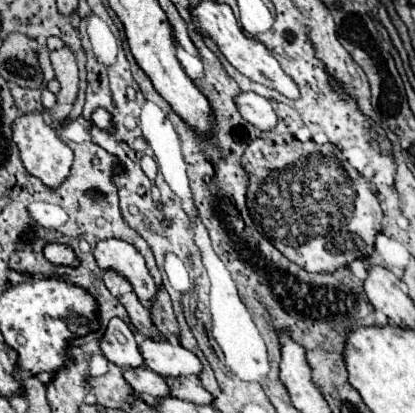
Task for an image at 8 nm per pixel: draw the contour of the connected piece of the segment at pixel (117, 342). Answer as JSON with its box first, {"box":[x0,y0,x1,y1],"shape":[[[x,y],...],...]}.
{"box":[100,317,144,369],"shape":[[[118,317],[110,319],[104,337],[100,339],[100,349],[108,361],[122,369],[144,365],[132,329]]]}

